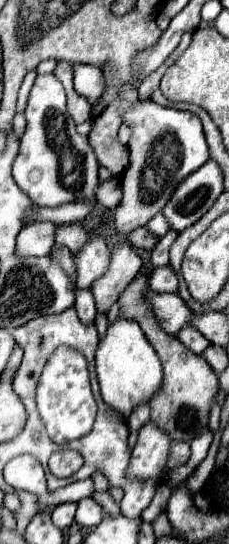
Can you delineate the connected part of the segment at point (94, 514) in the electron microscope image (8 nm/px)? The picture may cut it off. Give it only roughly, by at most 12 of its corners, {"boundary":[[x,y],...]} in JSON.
{"boundary":[[92,497],[78,501],[76,523],[96,527],[102,521],[102,509]]}

